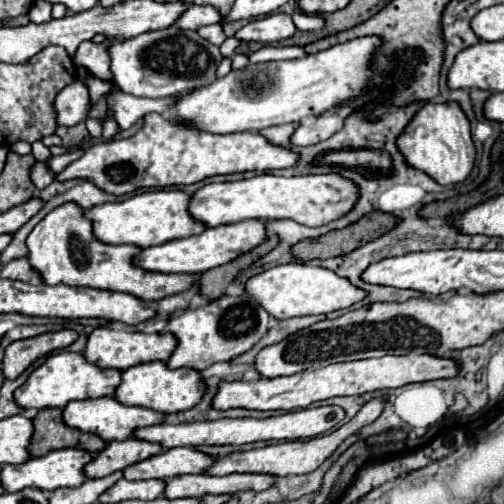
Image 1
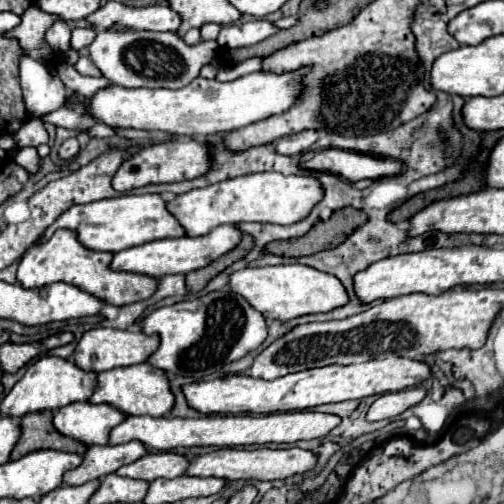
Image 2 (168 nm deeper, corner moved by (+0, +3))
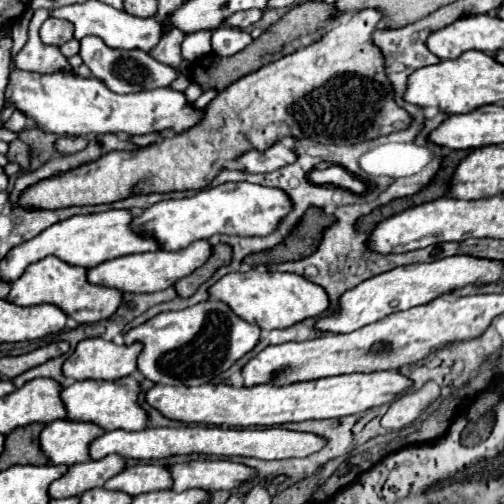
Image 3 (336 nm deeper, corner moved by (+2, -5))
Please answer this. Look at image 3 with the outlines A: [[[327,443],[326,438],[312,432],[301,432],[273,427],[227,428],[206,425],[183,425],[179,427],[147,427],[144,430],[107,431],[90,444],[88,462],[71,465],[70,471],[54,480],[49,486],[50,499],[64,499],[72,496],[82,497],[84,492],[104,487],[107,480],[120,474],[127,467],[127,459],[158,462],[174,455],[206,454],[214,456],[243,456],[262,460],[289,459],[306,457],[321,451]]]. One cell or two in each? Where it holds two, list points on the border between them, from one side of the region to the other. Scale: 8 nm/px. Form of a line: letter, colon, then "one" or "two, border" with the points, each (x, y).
A: two, border (126, 459), (118, 453), (110, 453), (99, 459), (91, 460)

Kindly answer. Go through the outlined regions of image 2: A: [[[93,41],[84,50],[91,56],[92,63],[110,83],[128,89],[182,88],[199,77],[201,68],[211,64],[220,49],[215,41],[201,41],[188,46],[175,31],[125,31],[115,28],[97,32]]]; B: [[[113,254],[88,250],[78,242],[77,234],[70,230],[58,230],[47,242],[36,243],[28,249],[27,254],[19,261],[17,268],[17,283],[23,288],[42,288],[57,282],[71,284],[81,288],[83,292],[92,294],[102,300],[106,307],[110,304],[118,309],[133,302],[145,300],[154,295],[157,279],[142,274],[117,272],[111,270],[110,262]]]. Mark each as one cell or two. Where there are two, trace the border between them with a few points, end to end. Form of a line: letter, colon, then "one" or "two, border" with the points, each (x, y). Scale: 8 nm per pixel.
A: one
B: one

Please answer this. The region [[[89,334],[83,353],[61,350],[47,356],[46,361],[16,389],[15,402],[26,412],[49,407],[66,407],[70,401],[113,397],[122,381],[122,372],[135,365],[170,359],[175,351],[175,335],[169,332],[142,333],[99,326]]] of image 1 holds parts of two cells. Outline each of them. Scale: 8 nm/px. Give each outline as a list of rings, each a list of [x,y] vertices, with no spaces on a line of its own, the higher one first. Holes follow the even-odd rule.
[[[99,326],[97,329],[92,327],[92,329],[93,331],[88,336],[83,354],[90,363],[94,363],[98,367],[113,368],[123,372],[142,363],[167,362],[167,359],[171,357],[171,352],[175,351],[175,335],[169,332],[152,332],[149,334],[140,331],[109,329],[107,326]]]
[[[61,350],[47,356],[46,361],[28,379],[16,389],[15,402],[26,412],[46,409],[49,407],[66,407],[70,401],[113,397],[122,381],[122,370],[102,368],[90,363],[83,353]]]

